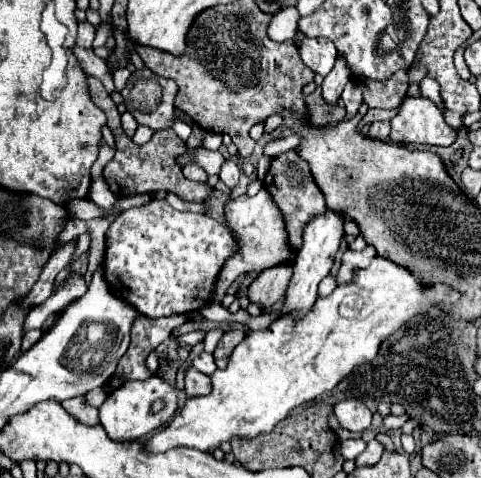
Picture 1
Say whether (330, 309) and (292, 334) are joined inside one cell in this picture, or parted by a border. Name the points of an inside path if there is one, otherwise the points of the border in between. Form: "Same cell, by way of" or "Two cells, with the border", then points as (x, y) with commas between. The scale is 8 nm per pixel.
Same cell, by way of (310, 327)

